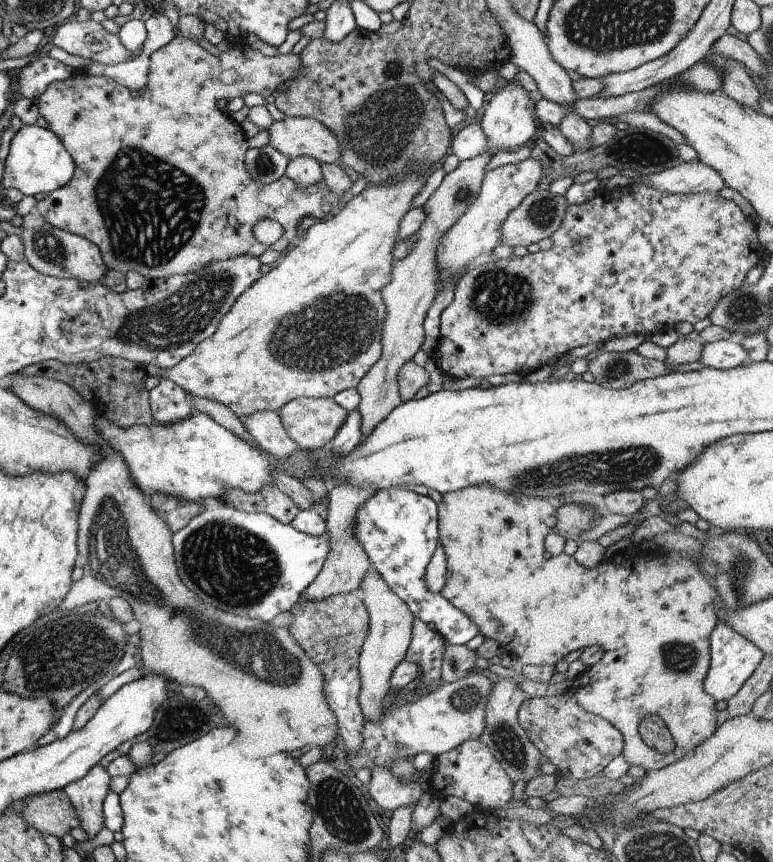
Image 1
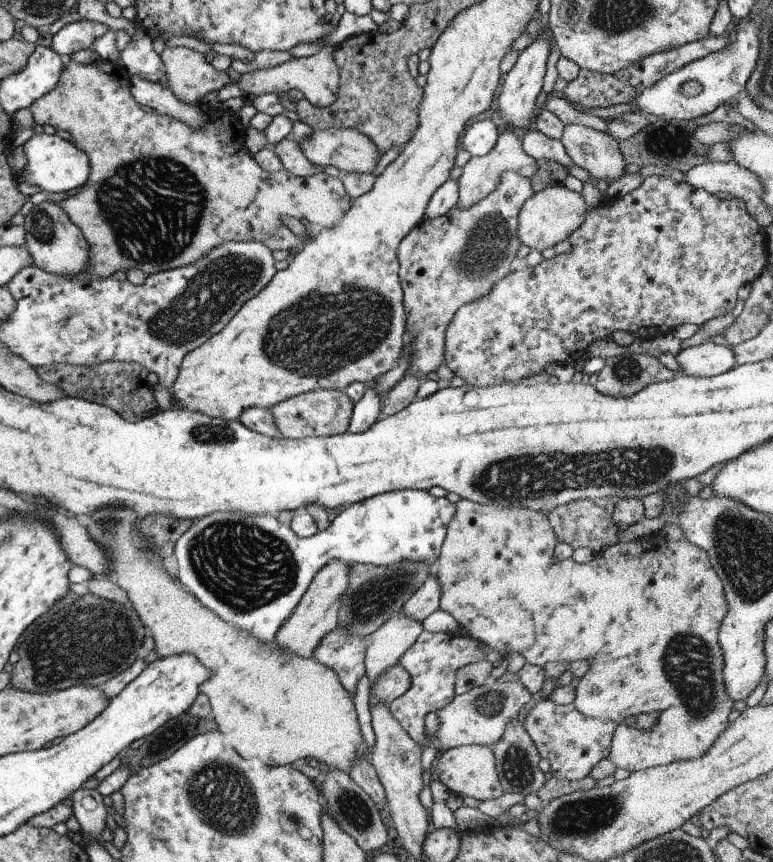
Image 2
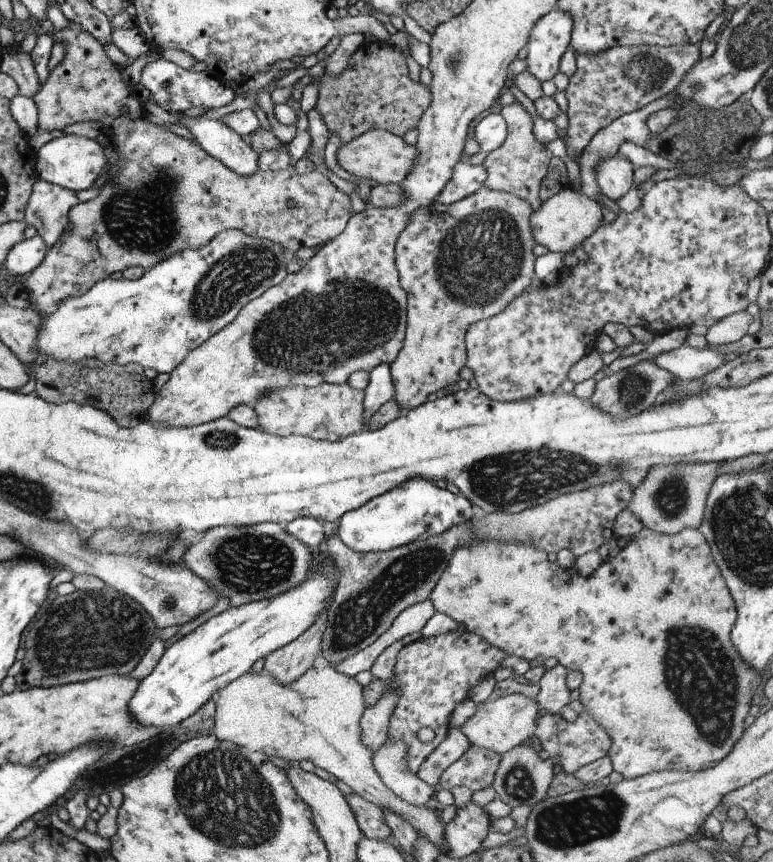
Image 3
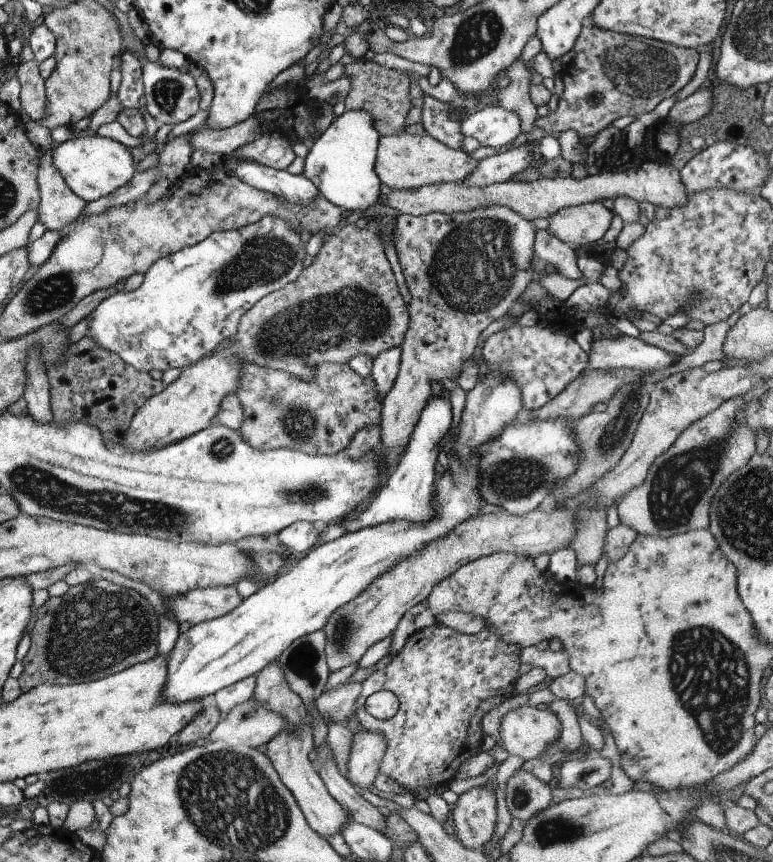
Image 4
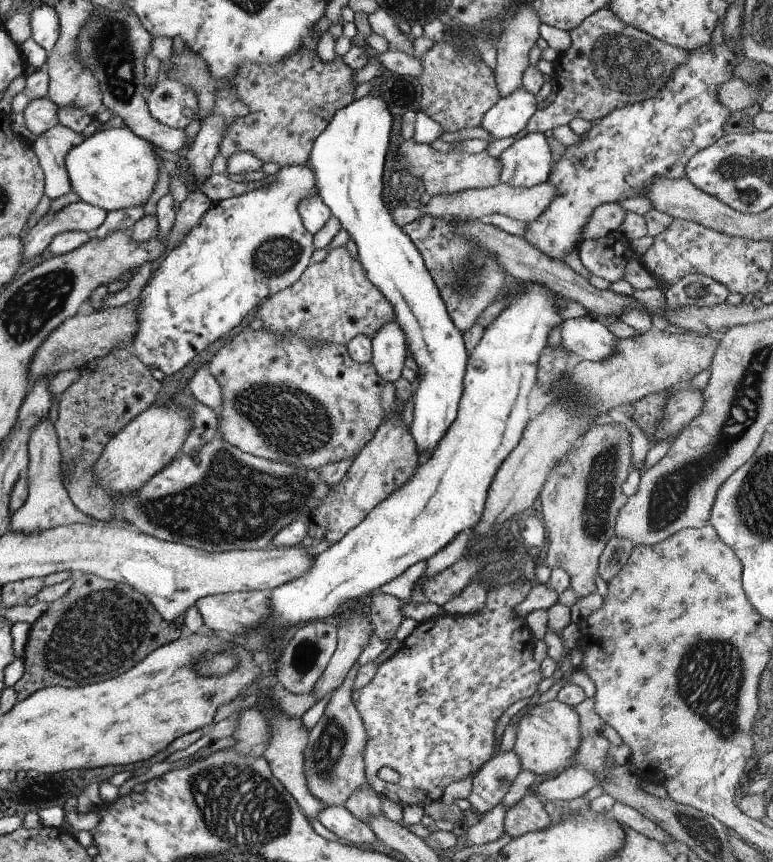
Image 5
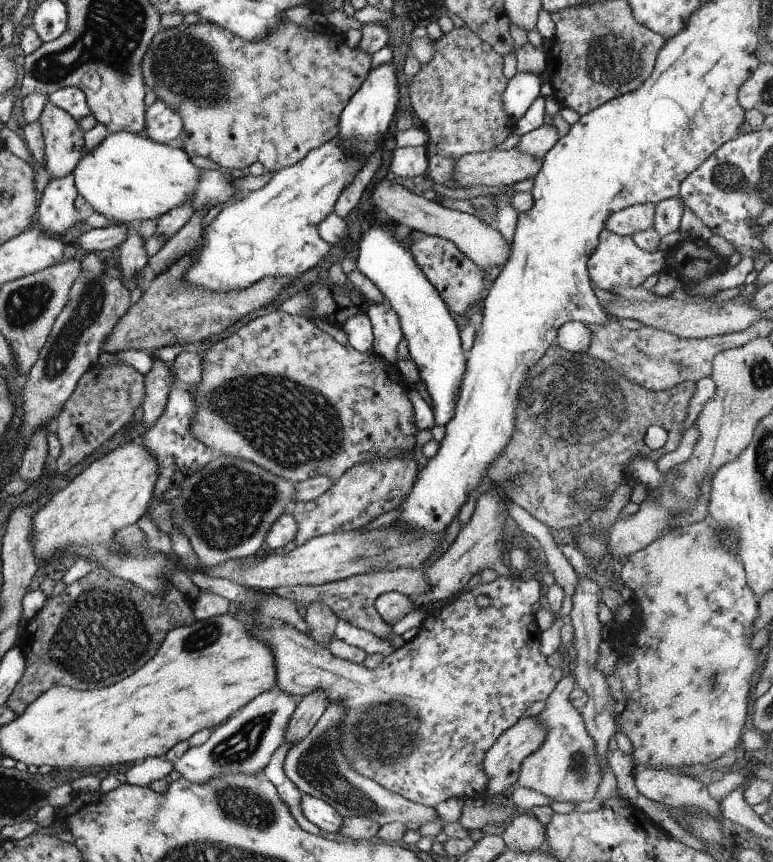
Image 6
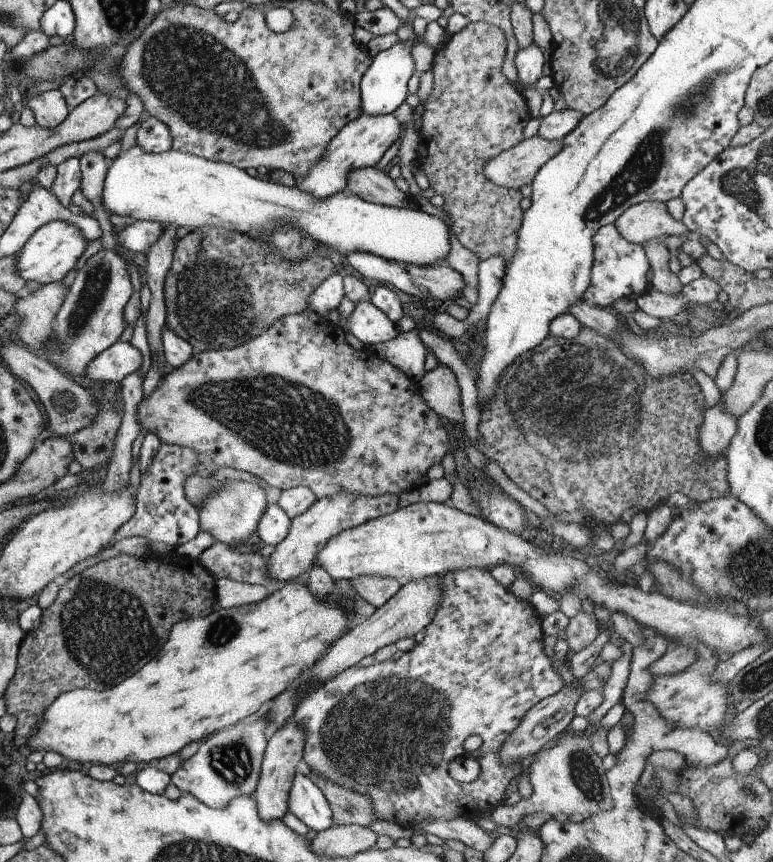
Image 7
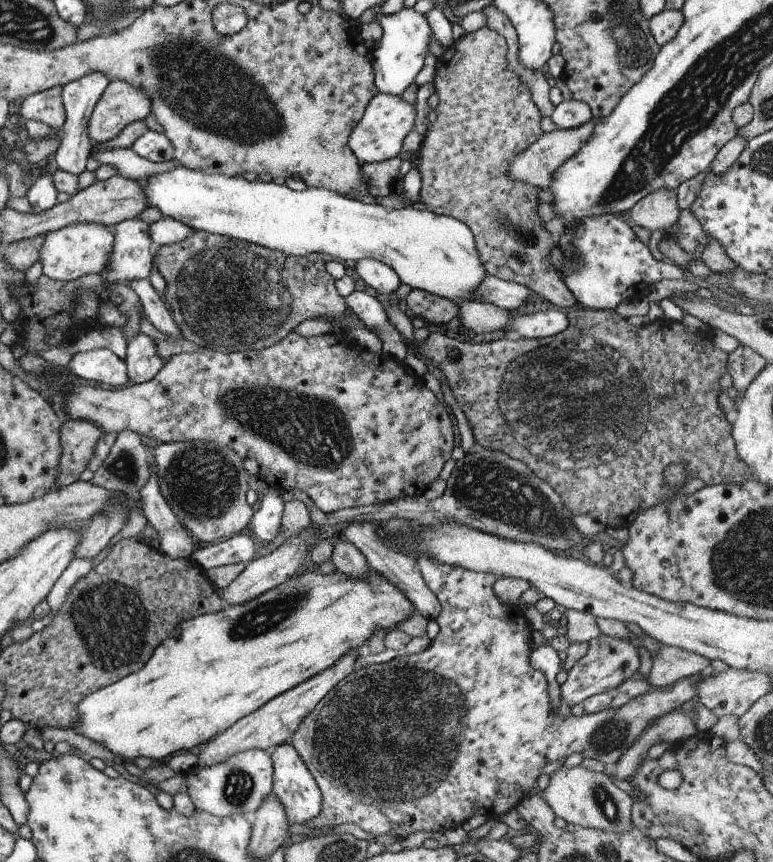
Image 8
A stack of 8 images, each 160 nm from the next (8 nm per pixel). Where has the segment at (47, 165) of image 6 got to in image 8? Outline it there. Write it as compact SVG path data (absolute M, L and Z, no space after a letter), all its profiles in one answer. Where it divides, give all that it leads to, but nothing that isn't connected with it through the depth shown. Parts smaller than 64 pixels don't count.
M52 86L25 97L19 106L20 121L37 120L54 129L61 129L64 110L61 96L62 86Z

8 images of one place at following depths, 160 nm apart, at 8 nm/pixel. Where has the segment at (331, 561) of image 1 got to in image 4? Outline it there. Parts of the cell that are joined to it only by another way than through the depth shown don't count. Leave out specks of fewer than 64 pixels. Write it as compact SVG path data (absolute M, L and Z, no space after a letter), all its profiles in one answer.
M271 661L255 675L255 686L252 699L264 709L278 714L284 721L284 729L278 730L266 742L265 754L271 761L279 780L295 799L299 810L305 817L311 830L322 837L338 832L341 825L351 820L346 812L327 792L323 781L319 778L313 763L309 761L312 749L310 716L304 709L302 700L290 689L286 678L281 672L279 663Z

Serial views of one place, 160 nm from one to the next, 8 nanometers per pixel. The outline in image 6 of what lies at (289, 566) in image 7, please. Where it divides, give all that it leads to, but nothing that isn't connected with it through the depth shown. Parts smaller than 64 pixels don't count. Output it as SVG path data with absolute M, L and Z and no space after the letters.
M411 453L395 458L373 458L369 462L351 466L318 498L295 502L290 506L289 514L297 522L297 532L293 538L295 547L302 546L314 537L361 528L379 514L394 510L411 490L416 472L417 464Z

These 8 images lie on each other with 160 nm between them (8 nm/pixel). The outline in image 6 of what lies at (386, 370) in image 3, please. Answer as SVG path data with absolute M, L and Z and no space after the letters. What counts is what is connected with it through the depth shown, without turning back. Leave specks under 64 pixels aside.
M385 302L371 304L365 314L371 324L371 353L390 365L394 365L397 362L397 345L402 338L397 314Z

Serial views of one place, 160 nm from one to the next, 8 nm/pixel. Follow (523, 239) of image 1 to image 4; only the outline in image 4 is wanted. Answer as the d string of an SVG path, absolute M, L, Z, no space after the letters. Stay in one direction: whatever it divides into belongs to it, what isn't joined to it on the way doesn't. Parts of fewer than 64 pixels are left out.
M601 201L563 207L547 219L547 232L572 248L583 246L603 236L611 217L612 211L603 207Z

